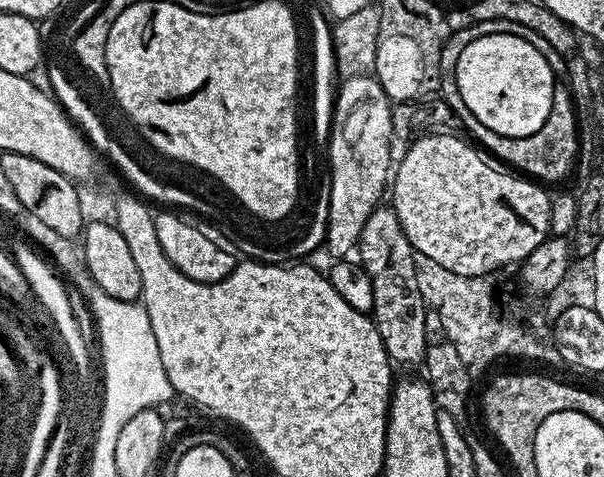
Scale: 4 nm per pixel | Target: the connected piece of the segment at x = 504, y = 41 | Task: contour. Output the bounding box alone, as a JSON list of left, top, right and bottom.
[457,34,555,138]

